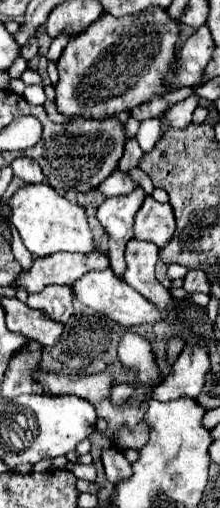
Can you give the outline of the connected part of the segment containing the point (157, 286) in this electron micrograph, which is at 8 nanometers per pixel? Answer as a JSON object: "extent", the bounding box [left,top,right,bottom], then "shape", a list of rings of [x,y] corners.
{"extent":[125,239,173,309],"shape":[[[131,239],[125,249],[125,261],[127,261],[127,273],[125,281],[143,293],[147,299],[151,299],[159,309],[167,309],[167,305],[173,305],[173,299],[165,287],[155,279],[155,263],[157,263],[157,245],[151,245],[147,241]]]}

